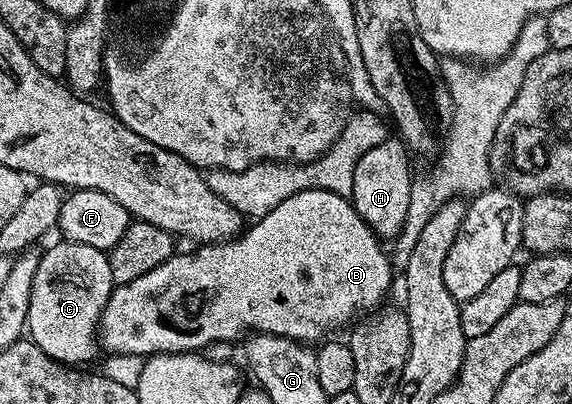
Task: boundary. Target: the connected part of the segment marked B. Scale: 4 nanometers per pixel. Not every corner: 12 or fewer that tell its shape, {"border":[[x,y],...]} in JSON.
{"border":[[304,189],[116,286],[106,354],[302,343],[386,300],[349,197]]}

